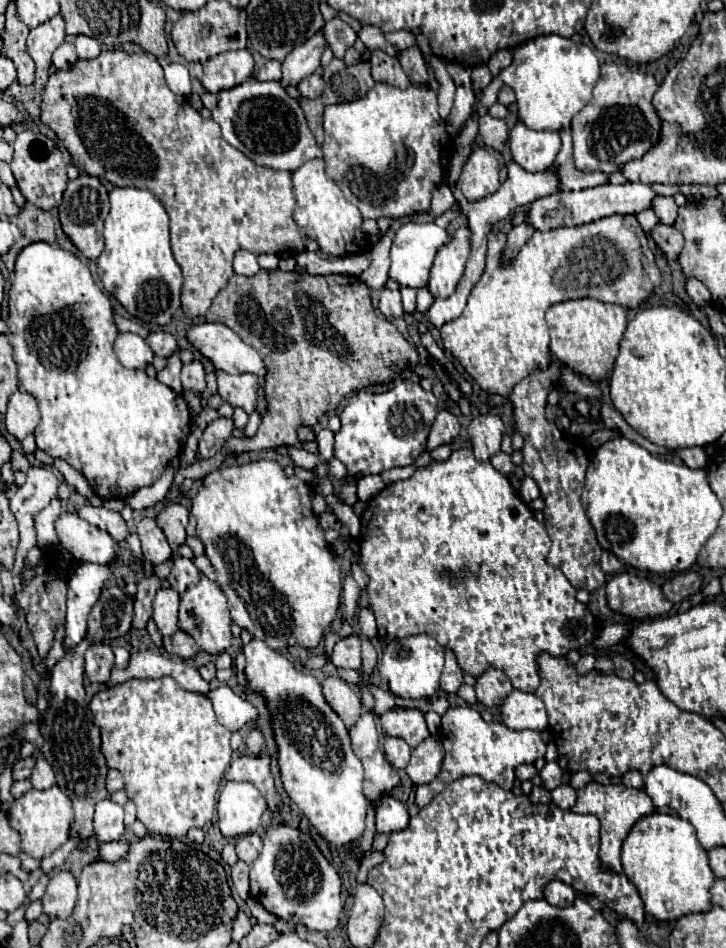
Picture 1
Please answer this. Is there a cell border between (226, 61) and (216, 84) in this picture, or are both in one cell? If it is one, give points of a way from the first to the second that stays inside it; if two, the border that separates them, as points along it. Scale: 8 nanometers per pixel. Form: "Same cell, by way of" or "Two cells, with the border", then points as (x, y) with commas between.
Same cell, by way of (211, 70)

